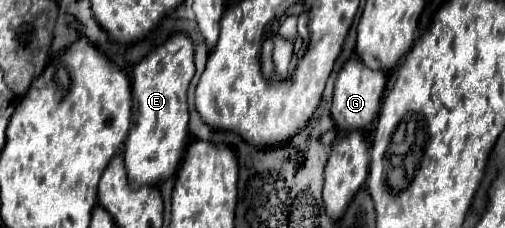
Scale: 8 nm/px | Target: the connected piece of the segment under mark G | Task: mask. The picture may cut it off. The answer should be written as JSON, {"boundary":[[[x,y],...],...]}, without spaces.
{"boundary":[[[354,54],[338,72],[336,84],[334,84],[334,100],[332,100],[332,118],[340,130],[364,130],[374,120],[380,98],[386,84],[386,72],[382,68],[372,70],[362,62],[358,54]]]}

